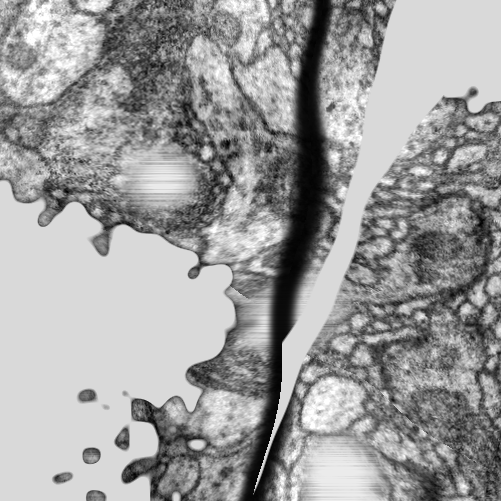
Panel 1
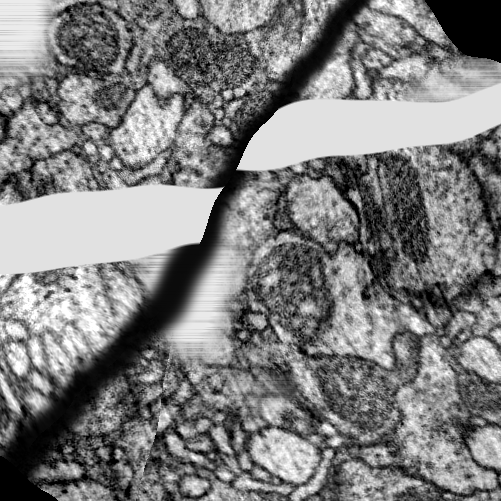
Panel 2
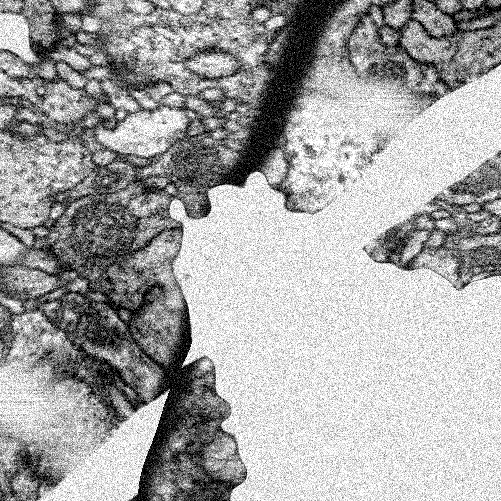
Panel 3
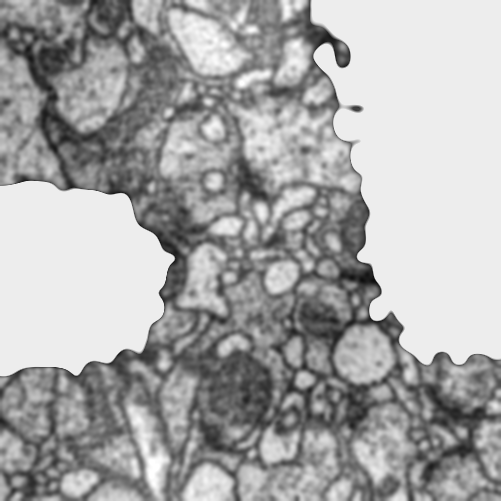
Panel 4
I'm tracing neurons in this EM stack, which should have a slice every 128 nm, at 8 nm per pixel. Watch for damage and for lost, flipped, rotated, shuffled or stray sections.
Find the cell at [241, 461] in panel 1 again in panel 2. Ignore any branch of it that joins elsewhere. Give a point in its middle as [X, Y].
[435, 411]

